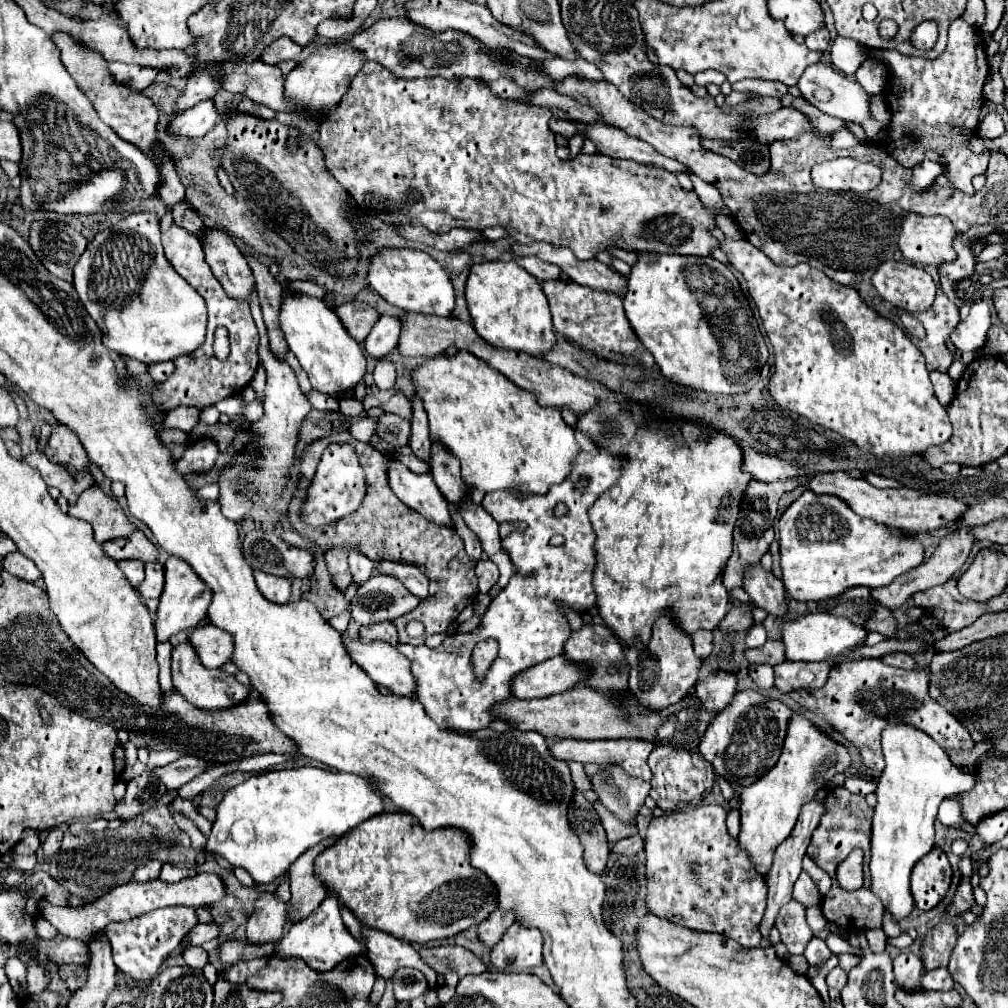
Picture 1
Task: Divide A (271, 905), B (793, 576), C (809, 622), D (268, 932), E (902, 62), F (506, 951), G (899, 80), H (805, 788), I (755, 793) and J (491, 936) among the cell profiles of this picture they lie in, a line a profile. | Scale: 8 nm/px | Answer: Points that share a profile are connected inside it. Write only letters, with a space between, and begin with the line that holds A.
A D
B
C
E G
F
H I
J

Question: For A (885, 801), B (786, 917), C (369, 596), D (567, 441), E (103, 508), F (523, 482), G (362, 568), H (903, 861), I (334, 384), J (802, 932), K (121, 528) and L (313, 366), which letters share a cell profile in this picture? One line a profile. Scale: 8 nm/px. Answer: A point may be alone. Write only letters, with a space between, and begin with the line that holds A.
A H
B J
C
D F
E K
G
I L

